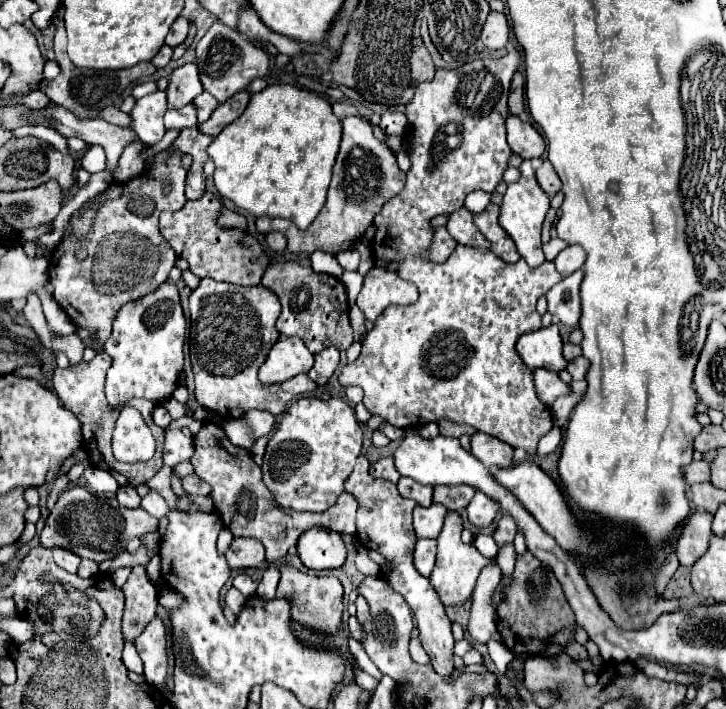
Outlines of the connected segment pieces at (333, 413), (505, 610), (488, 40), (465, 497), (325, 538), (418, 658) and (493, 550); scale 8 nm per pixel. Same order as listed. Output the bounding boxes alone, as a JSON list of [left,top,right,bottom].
[[264,396,362,512],[496,552,574,656],[480,12,510,50],[432,484,476,512],[296,528,346,570],[410,638,430,664],[474,535,499,558]]

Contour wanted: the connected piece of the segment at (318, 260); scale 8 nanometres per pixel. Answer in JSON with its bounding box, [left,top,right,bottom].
[310,252,344,276]

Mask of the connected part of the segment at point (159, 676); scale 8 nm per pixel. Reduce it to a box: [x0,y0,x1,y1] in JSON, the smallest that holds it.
[134,618,166,686]

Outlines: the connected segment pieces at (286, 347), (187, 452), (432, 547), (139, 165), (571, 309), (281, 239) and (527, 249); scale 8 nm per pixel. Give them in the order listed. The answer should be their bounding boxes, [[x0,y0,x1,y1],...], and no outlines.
[[258,338,314,384],[162,430,194,468],[412,540,436,578],[114,142,146,182],[548,270,582,328],[266,232,286,252],[498,160,550,266]]

